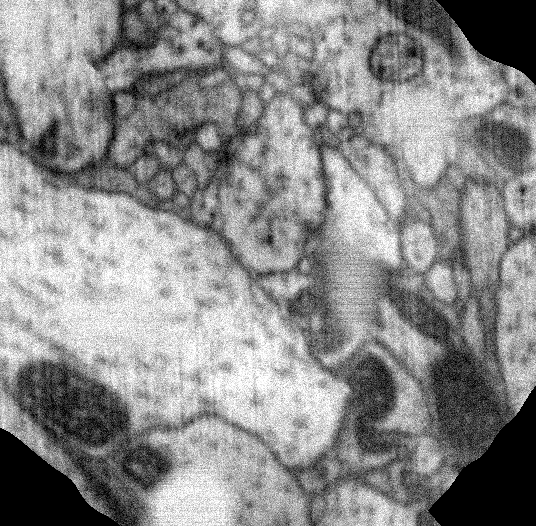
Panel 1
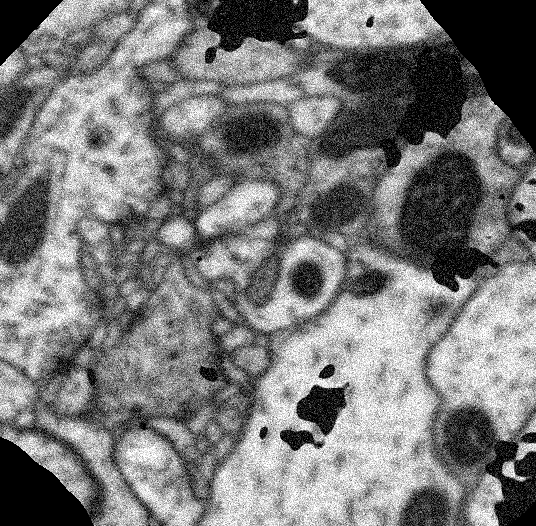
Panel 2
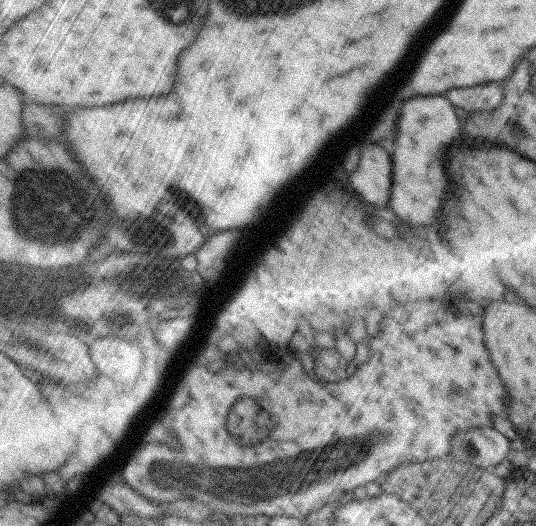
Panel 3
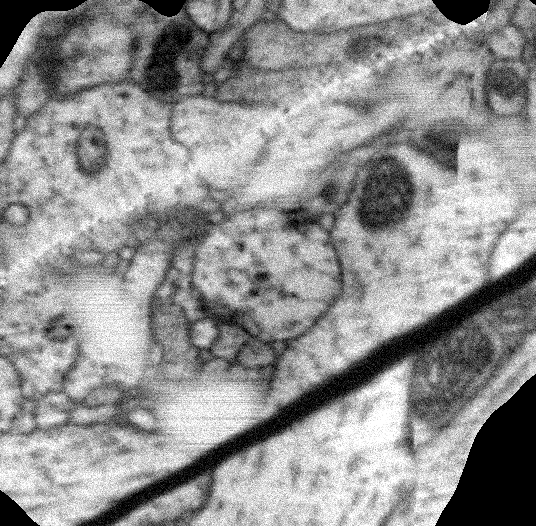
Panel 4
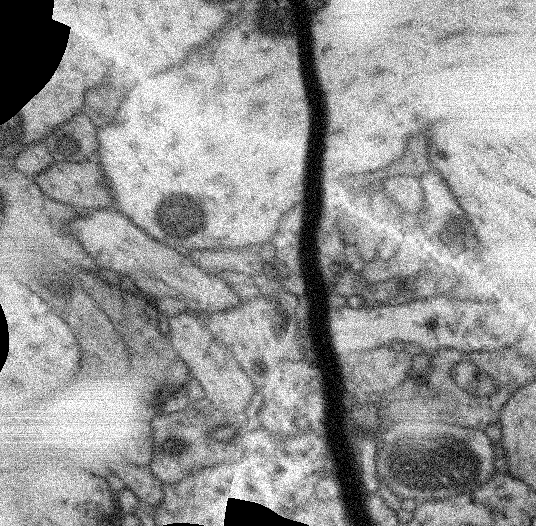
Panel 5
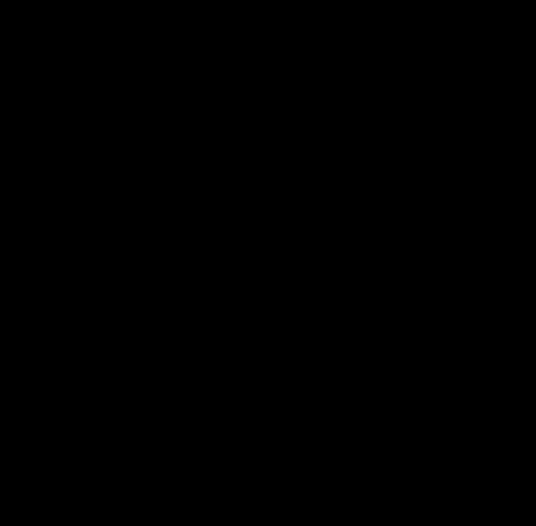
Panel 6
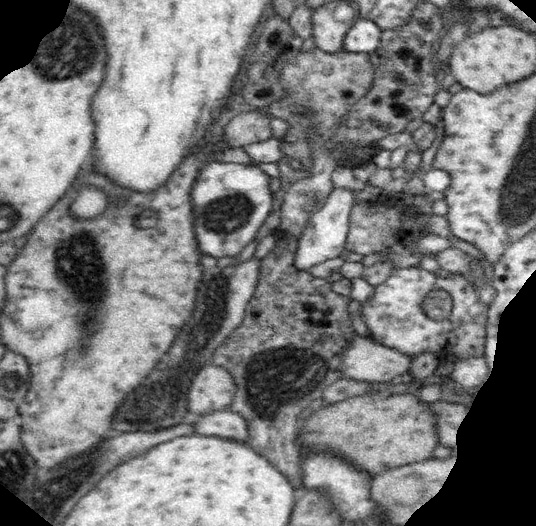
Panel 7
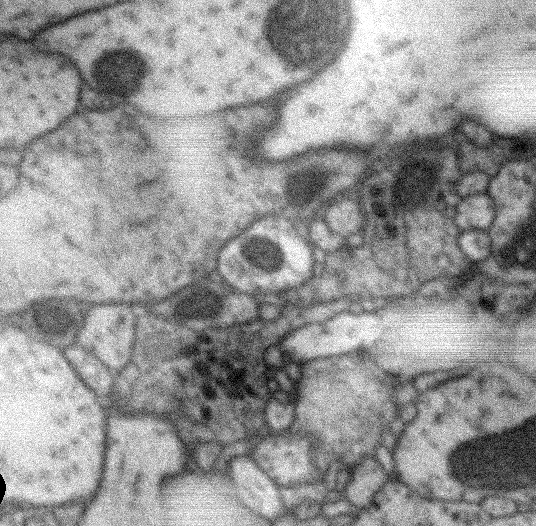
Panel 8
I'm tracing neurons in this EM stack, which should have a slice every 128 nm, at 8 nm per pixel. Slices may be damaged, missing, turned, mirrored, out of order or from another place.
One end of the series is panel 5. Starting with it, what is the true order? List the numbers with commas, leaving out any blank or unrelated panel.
5, 4, 1, 3, 2, 7, 8

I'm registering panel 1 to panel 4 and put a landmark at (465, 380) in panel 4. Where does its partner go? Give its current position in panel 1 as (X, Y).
(84, 429)

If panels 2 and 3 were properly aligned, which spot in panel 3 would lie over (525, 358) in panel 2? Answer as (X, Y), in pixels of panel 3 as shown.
(102, 23)

